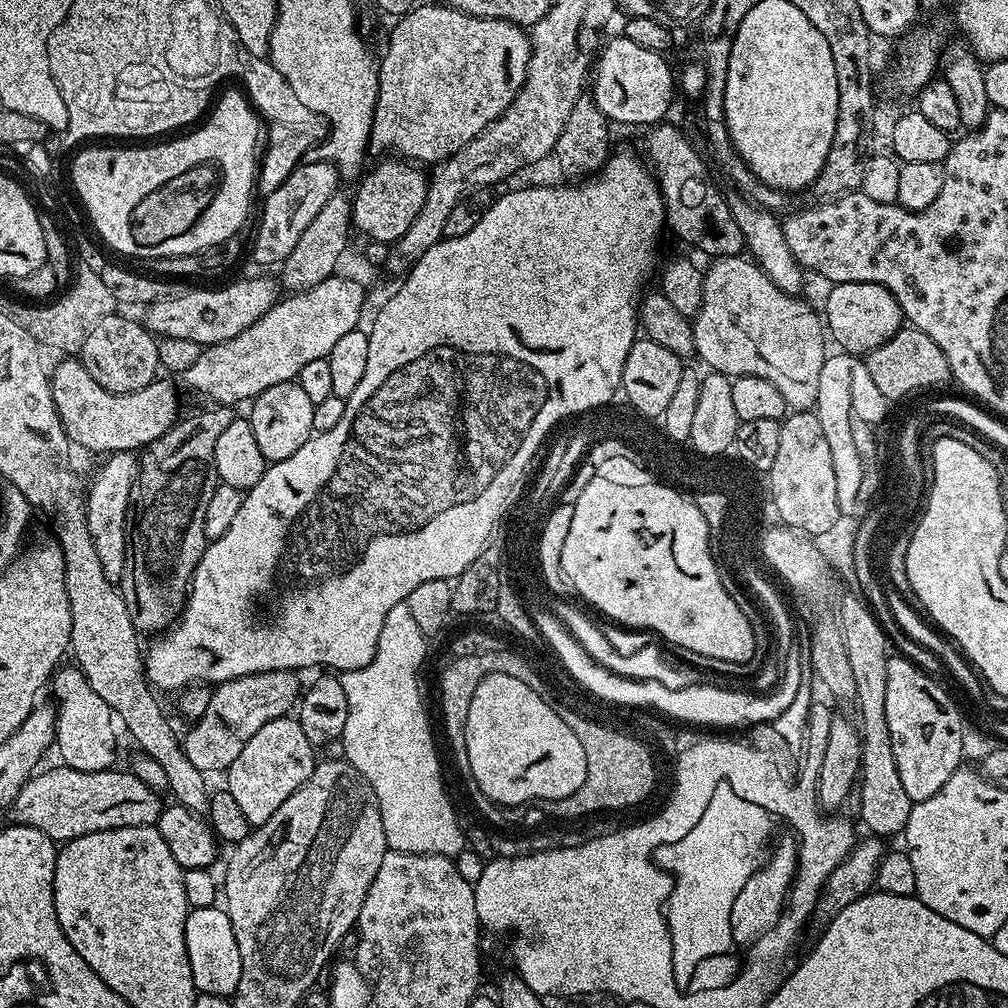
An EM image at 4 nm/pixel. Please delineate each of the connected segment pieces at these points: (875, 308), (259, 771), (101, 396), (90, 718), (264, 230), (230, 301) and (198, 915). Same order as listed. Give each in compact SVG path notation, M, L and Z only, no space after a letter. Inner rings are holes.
M846 282L827 289L828 297L822 307L822 320L826 332L840 343L839 347L849 354L867 354L882 346L905 323L904 311L898 306L894 294L870 282Z
M291 715L278 718L274 722L266 722L246 746L242 746L242 754L234 758L226 773L226 789L234 796L246 818L252 826L259 826L268 821L270 814L310 778L316 769L318 756L315 756L314 745L302 734L299 719Z
M79 359L61 360L64 361L56 369L53 367L50 372L52 397L68 439L77 449L85 448L88 452L104 452L103 454L136 452L147 448L150 442L162 438L162 434L166 434L176 423L178 419L176 411L180 408L179 402L176 401L176 388L172 384L167 384L164 378L157 378L154 382L150 382L150 386L142 386L142 390L134 390L134 394L114 394L98 386L98 382L90 378L90 370L86 370L86 366Z
M75 666L61 667L50 681L50 692L60 699L55 705L56 710L56 738L55 751L60 751L63 767L87 772L101 772L112 768L116 760L116 728L112 707L90 686L84 673Z
M327 160L301 162L292 171L290 178L286 178L286 182L282 182L282 186L278 186L278 190L274 190L274 194L263 197L264 213L260 216L260 225L256 228L256 241L252 244L253 258L260 264L273 264L273 266L283 264L284 259L290 254L290 250L294 250L294 246L298 246L298 238L302 238L302 230L306 230L306 226L310 226L310 222L314 222L318 210L322 210L322 206L326 206L326 202L330 202L330 198L337 195L336 183L341 183L341 180L342 177L336 165Z
M252 276L249 280L236 280L225 288L215 292L212 288L196 288L193 292L184 292L167 296L147 305L142 323L153 336L163 338L186 338L190 342L198 342L201 346L221 344L246 330L266 310L275 306L278 299L278 284L268 276Z
M220 906L191 909L184 929L190 970L194 974L197 993L225 998L235 996L238 978L242 978L242 954L238 950L238 942L234 938L234 930L227 911Z

